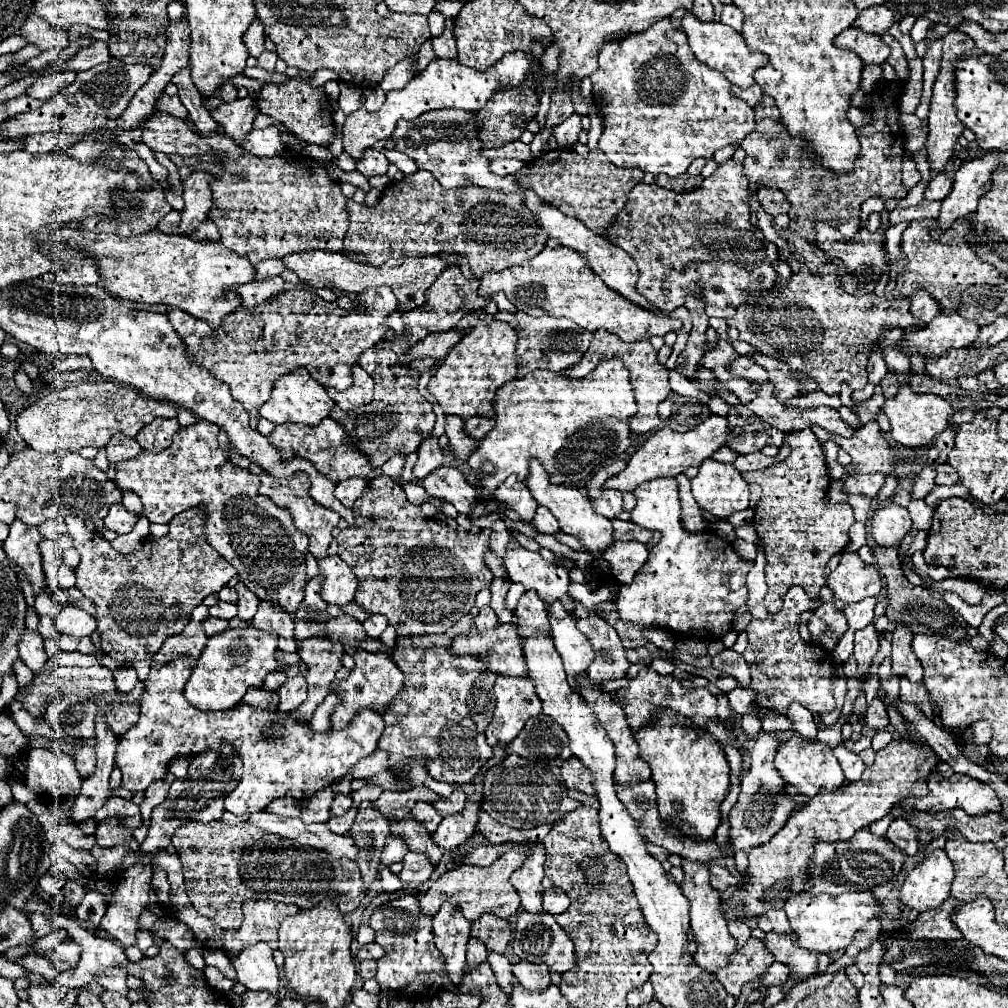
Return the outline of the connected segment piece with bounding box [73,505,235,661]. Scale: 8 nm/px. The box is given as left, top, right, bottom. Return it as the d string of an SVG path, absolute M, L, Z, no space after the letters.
M193 507L173 517L169 523L169 533L161 539L147 537L141 551L121 555L117 553L109 541L105 541L99 533L87 531L79 527L73 533L73 547L81 553L81 563L75 569L77 573L77 589L89 597L97 607L97 629L101 633L103 651L117 661L143 661L151 659L167 637L177 635L185 629L191 619L191 611L203 603L203 599L211 593L221 591L229 579L235 575L235 567L229 565L209 543L205 537L205 507Z

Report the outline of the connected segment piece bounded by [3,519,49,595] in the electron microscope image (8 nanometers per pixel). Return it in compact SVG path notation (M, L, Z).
M23 521L11 523L11 533L3 545L3 551L7 557L23 569L25 577L29 577L29 583L33 585L33 593L39 595L49 587L47 575L43 573L43 559L39 551L39 543L43 541L43 535L37 527L25 525Z

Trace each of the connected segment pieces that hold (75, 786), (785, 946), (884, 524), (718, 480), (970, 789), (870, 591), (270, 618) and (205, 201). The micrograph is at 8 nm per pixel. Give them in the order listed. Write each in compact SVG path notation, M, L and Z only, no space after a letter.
M47 749L25 751L23 783L35 795L39 795L39 791L47 791L61 801L67 797L77 797L81 789L81 777L75 769L73 757Z
M767 933L763 943L773 953L775 961L791 967L791 977L783 985L785 994L799 982L801 975L803 977L811 977L813 971L817 969L817 953L797 947L793 935L787 935L787 933Z
M897 503L881 505L871 519L871 535L883 547L891 545L897 547L909 529L911 529L909 511Z
M707 459L705 463L701 463L697 477L691 479L691 491L701 509L721 519L749 507L749 485L741 477L741 473L733 467L733 463L719 463L715 459Z
M933 771L929 775L929 795L927 797L907 797L903 801L903 807L907 811L911 809L917 809L917 811L947 811L947 809L953 809L953 807L961 807L965 813L969 815L981 815L981 813L1001 813L1001 801L997 799L995 791L987 785L987 783L981 783L969 775L959 775L959 773L953 773L949 779L947 777L941 777L941 773Z
M843 553L843 559L829 577L827 587L833 591L835 607L839 611L845 609L845 605L853 605L865 597L875 597L881 591L881 575L877 567L867 565L859 559L857 553Z
M261 601L251 623L261 631L277 635L277 649L285 653L297 651L297 639L293 637L293 629L295 629L293 617L285 613L281 607L277 607L275 603Z
M195 171L187 181L183 181L185 209L181 211L181 235L191 235L205 219L211 209L211 175L205 171Z

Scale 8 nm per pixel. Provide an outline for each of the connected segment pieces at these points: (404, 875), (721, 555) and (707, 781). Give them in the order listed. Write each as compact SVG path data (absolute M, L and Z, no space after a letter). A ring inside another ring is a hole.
M407 853L403 859L403 871L399 873L399 879L403 881L405 889L415 889L417 885L425 883L433 873L433 867L425 853Z
M659 477L647 483L641 483L635 491L637 507L631 511L631 521L645 527L645 529L657 529L663 533L661 541L651 549L647 563L641 567L641 571L635 575L633 583L621 585L621 591L617 595L617 607L623 621L639 623L645 627L661 627L669 631L671 635L687 635L687 637L699 637L699 639L721 639L725 633L731 631L733 615L735 611L747 603L747 583L745 577L749 569L753 567L753 561L741 559L733 545L713 531L705 533L689 533L681 527L679 513L681 513L681 497L677 489L675 479Z
M661 709L661 713L645 725L645 729L639 729L633 733L637 739L637 745L641 749L641 759L649 763L651 767L651 779L657 785L657 805L659 815L663 821L669 821L677 829L683 831L683 835L693 837L695 841L711 841L715 837L715 829L721 823L719 807L723 799L729 793L729 761L725 759L723 745L703 729L697 729L687 717L681 717L681 713L673 713L669 709Z

